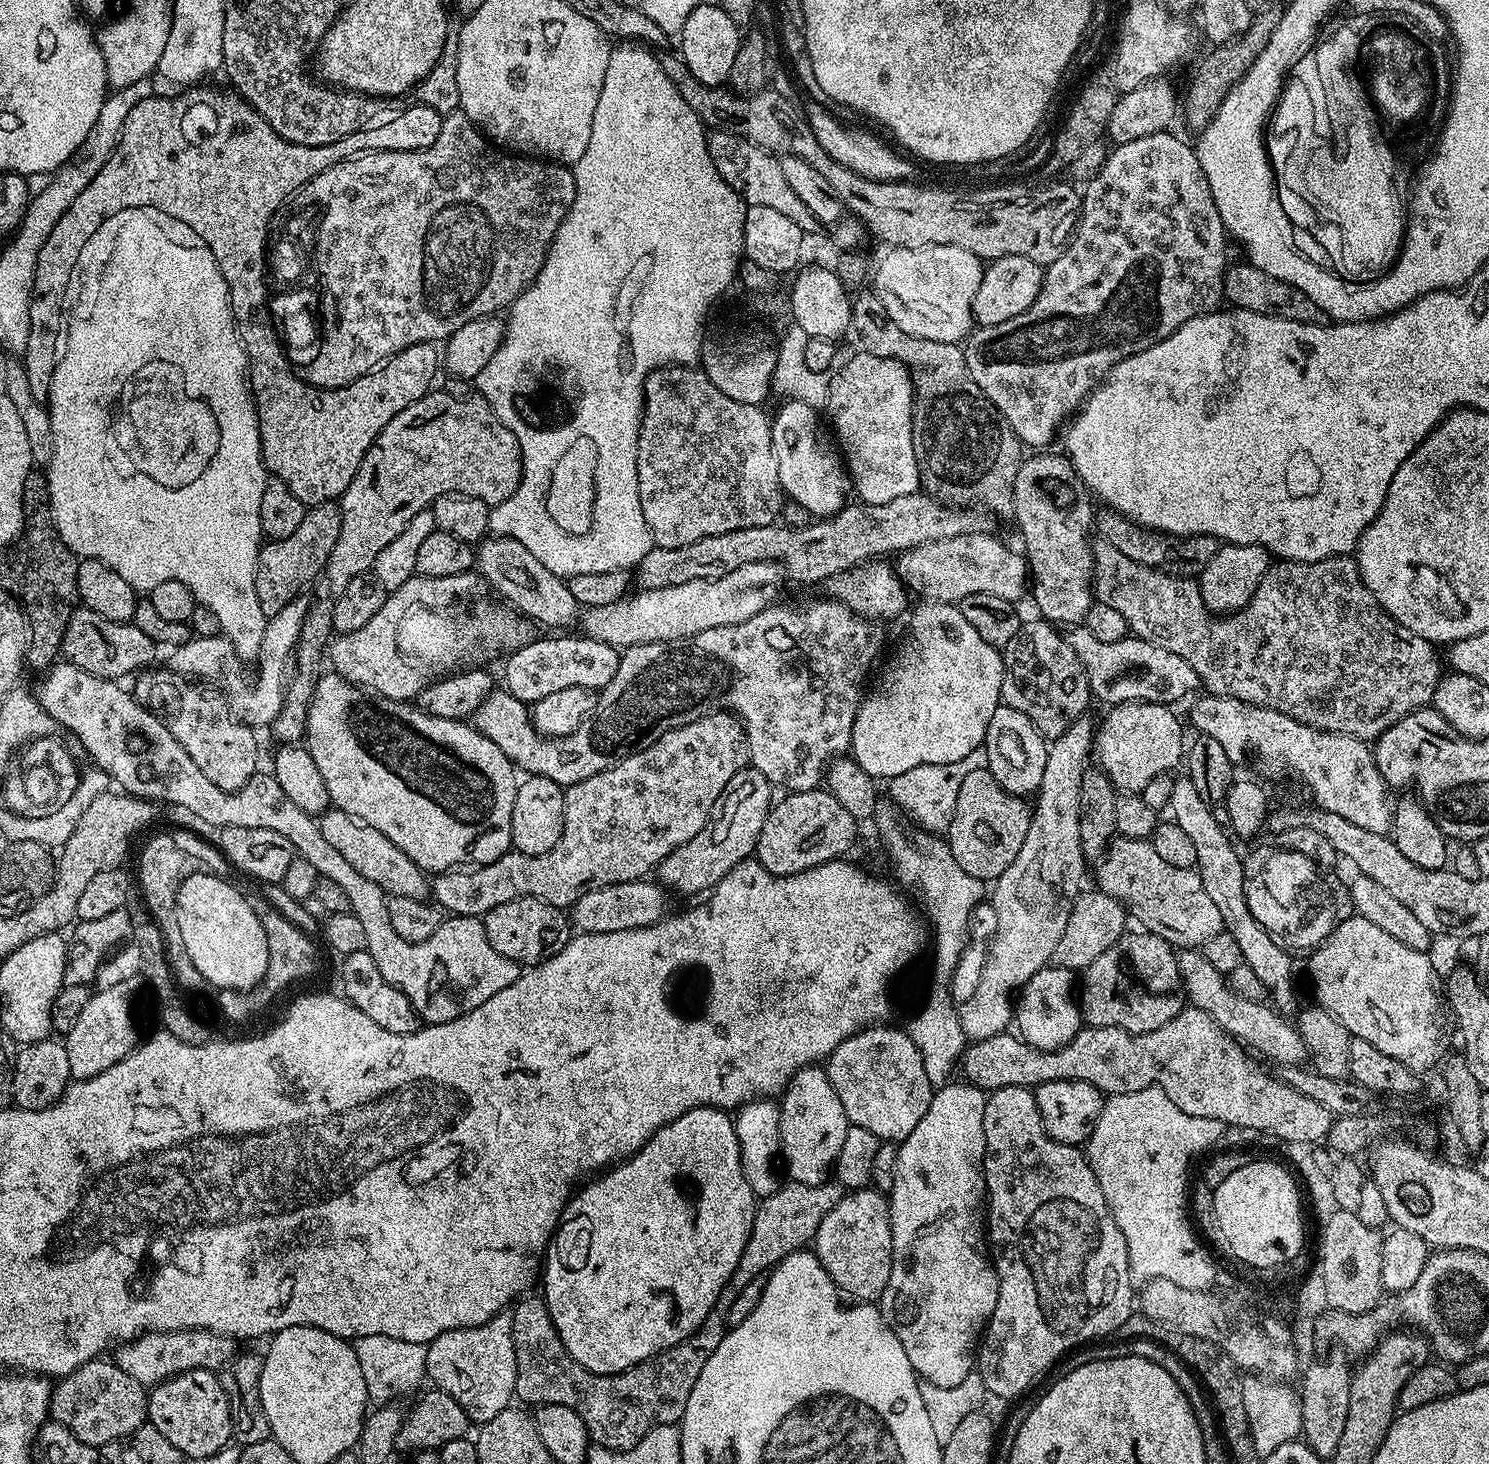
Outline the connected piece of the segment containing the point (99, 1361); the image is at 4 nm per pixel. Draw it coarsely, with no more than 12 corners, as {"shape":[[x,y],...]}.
{"shape":[[111,1359],[59,1377],[50,1416],[103,1446],[145,1427],[148,1392]]}

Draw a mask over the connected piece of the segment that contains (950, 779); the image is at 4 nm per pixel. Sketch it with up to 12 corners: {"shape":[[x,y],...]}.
{"shape":[[986,750],[891,777],[895,807],[915,827],[944,834],[958,790],[987,767]]}

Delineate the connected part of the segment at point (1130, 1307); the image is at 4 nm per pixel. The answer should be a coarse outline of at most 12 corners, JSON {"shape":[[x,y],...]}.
{"shape":[[1036,1093],[984,1101],[998,1302],[1012,1400],[1134,1314],[1126,1238]]}

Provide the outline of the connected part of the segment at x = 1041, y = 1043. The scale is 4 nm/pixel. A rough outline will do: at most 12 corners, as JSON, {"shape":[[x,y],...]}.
{"shape":[[1049,966],[1025,980],[1014,1028],[1038,1050],[1079,1034],[1073,969]]}

